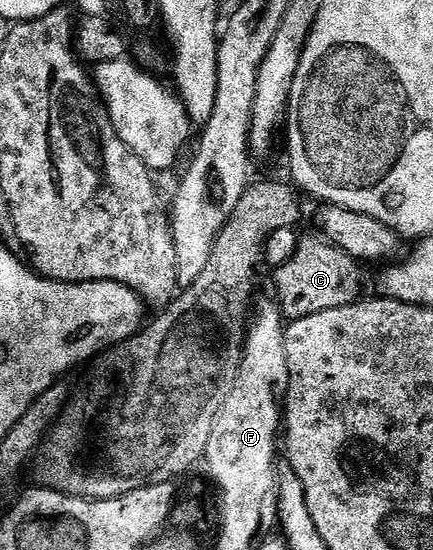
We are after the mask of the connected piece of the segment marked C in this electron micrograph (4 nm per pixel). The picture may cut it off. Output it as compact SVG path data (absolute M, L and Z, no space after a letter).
M302 236L293 256L283 263L274 276L274 288L283 317L293 322L312 318L312 314L324 314L333 308L345 308L355 303L362 292L362 272L359 261L341 252L329 240L314 236Z

